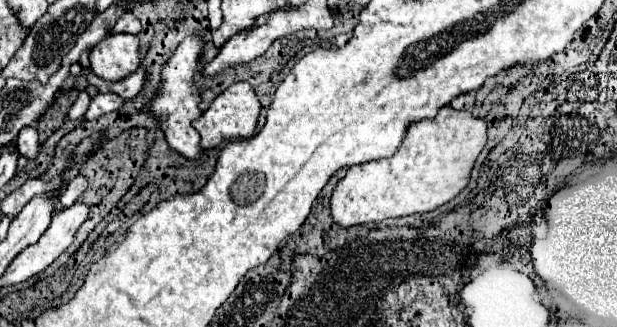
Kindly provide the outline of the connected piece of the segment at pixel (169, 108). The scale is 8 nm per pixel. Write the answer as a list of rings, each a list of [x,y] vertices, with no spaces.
[[[189,36],[181,42],[181,46],[175,50],[173,58],[163,64],[163,90],[161,94],[153,100],[153,114],[157,118],[167,118],[167,132],[165,136],[169,138],[169,146],[183,154],[187,160],[199,160],[201,158],[201,146],[199,146],[199,134],[191,126],[195,118],[201,116],[201,110],[197,108],[201,94],[197,84],[193,82],[193,76],[199,68],[199,56],[203,50],[203,42],[199,36]]]

